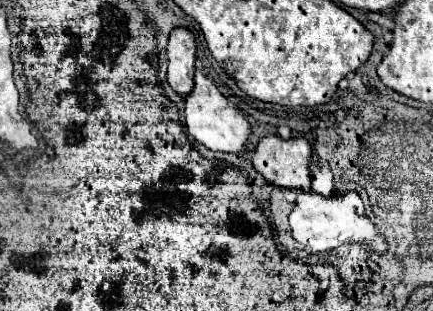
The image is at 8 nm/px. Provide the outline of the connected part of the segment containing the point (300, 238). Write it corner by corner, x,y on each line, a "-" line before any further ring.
296,191
296,195
298,195
298,203
290,213
290,227
292,227
292,237
306,251
320,253
320,251
332,251
344,243
360,243
368,251
374,251
378,255
388,253
386,235
382,235
380,229
366,217
364,203
358,193
354,191
350,191
348,195
334,193
332,199
326,199
316,193
304,193
304,191

